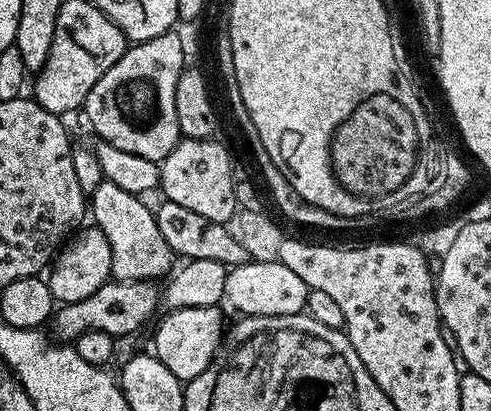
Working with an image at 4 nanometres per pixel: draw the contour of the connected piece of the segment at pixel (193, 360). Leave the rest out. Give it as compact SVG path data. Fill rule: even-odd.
M177 306L167 311L168 315L156 326L156 350L154 356L181 383L187 384L206 370L216 357L226 333L223 309L220 306Z

